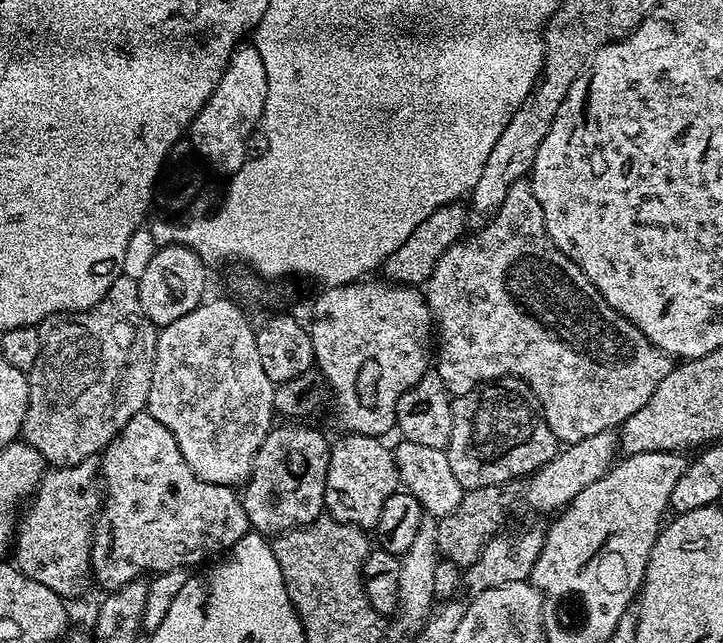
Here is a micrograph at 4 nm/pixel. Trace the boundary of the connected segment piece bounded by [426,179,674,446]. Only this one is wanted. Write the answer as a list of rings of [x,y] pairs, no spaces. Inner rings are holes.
[[[527,179],[514,182],[514,186],[506,190],[506,198],[502,206],[498,206],[498,210],[492,213],[485,224],[488,225],[478,229],[473,236],[468,234],[457,240],[450,246],[450,250],[446,250],[446,254],[442,254],[442,258],[438,258],[438,266],[434,266],[426,285],[428,309],[432,312],[434,332],[438,337],[438,347],[434,352],[434,371],[442,378],[446,390],[453,397],[457,397],[479,388],[485,382],[500,382],[505,379],[503,376],[517,376],[532,387],[531,395],[534,400],[536,395],[535,403],[561,445],[577,444],[586,438],[594,438],[594,434],[619,429],[620,425],[626,422],[626,418],[630,418],[630,414],[638,414],[638,410],[642,410],[642,406],[650,402],[662,378],[666,378],[666,374],[670,374],[670,370],[674,367],[673,357],[658,346],[654,346],[654,342],[650,342],[650,338],[646,338],[646,334],[642,334],[642,330],[634,322],[630,322],[622,313],[614,310],[614,306],[606,302],[606,298],[598,289],[590,288],[594,286],[594,282],[590,282],[590,278],[586,278],[584,271],[570,258],[566,258],[566,254],[562,254],[558,246],[554,246],[554,242],[544,231],[542,206],[538,206],[538,198],[534,198],[534,190]],[[528,268],[544,268],[544,272],[536,274],[536,272],[528,272]]]

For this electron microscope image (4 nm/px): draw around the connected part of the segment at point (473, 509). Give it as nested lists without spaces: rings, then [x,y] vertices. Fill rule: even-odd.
[[[511,480],[498,486],[482,486],[465,491],[462,502],[448,516],[439,517],[436,529],[438,530],[438,550],[441,557],[460,565],[466,570],[480,554],[486,542],[501,531],[508,511],[522,500],[522,484],[520,480]]]

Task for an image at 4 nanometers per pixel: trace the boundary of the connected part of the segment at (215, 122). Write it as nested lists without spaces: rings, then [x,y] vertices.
[[[237,46],[228,54],[228,61],[220,81],[202,110],[192,120],[190,137],[192,148],[213,168],[221,172],[224,178],[230,178],[246,163],[249,155],[244,139],[259,125],[264,116],[268,83],[266,66],[260,57],[260,51],[254,46]]]

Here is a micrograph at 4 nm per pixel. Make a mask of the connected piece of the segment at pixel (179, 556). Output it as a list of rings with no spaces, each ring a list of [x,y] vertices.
[[[148,411],[134,414],[130,422],[103,449],[98,460],[98,476],[102,481],[102,507],[95,517],[90,537],[92,576],[104,590],[126,586],[147,574],[169,572],[200,564],[207,556],[219,557],[242,539],[250,525],[246,518],[244,501],[235,487],[206,482],[190,470],[174,434],[151,416]]]

